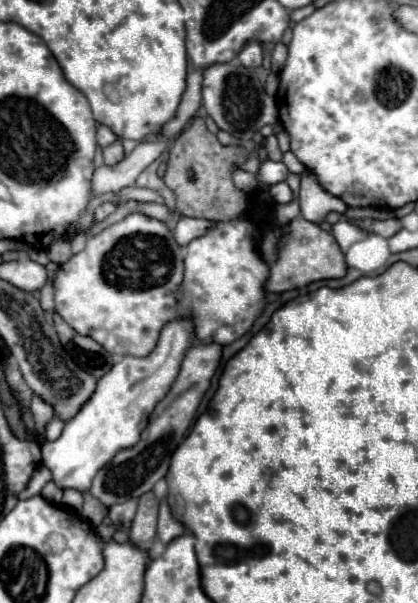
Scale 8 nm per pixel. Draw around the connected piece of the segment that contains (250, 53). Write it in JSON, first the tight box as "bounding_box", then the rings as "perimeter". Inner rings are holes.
{"bounding_box":[238,41,262,69],"perimeter":[[[254,41],[246,43],[246,47],[240,51],[238,59],[240,59],[240,63],[242,63],[244,67],[248,67],[248,69],[260,67],[260,65],[262,65],[262,45],[260,45],[260,43],[254,43]]]}

